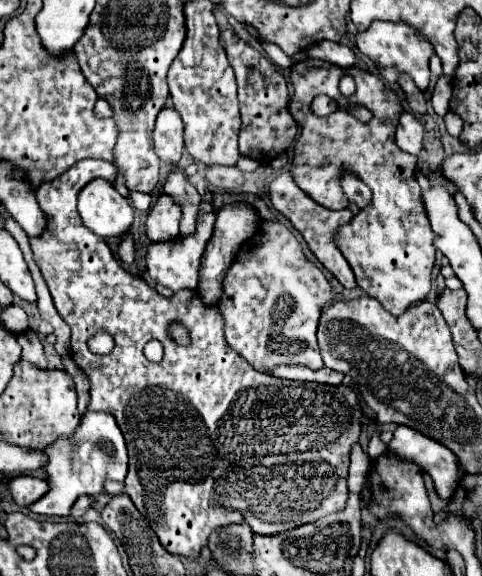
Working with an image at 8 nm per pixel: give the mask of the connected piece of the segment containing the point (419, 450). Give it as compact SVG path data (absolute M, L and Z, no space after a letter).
M400 425L394 431L394 439L390 441L388 451L396 453L398 457L416 461L416 465L420 465L426 473L430 473L436 491L444 501L452 497L454 489L464 477L460 463L456 461L456 457L452 457L448 447L440 445L438 441L432 441L430 437L424 437L422 433L410 427Z

